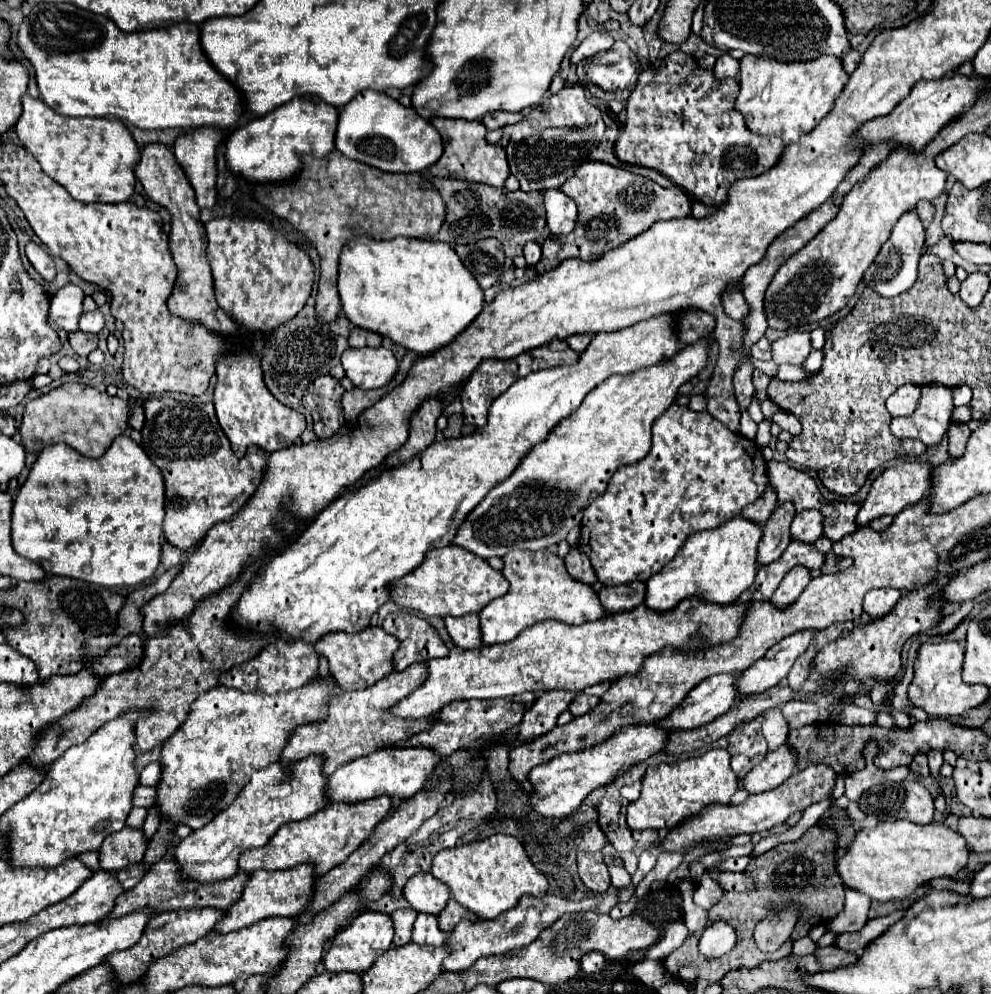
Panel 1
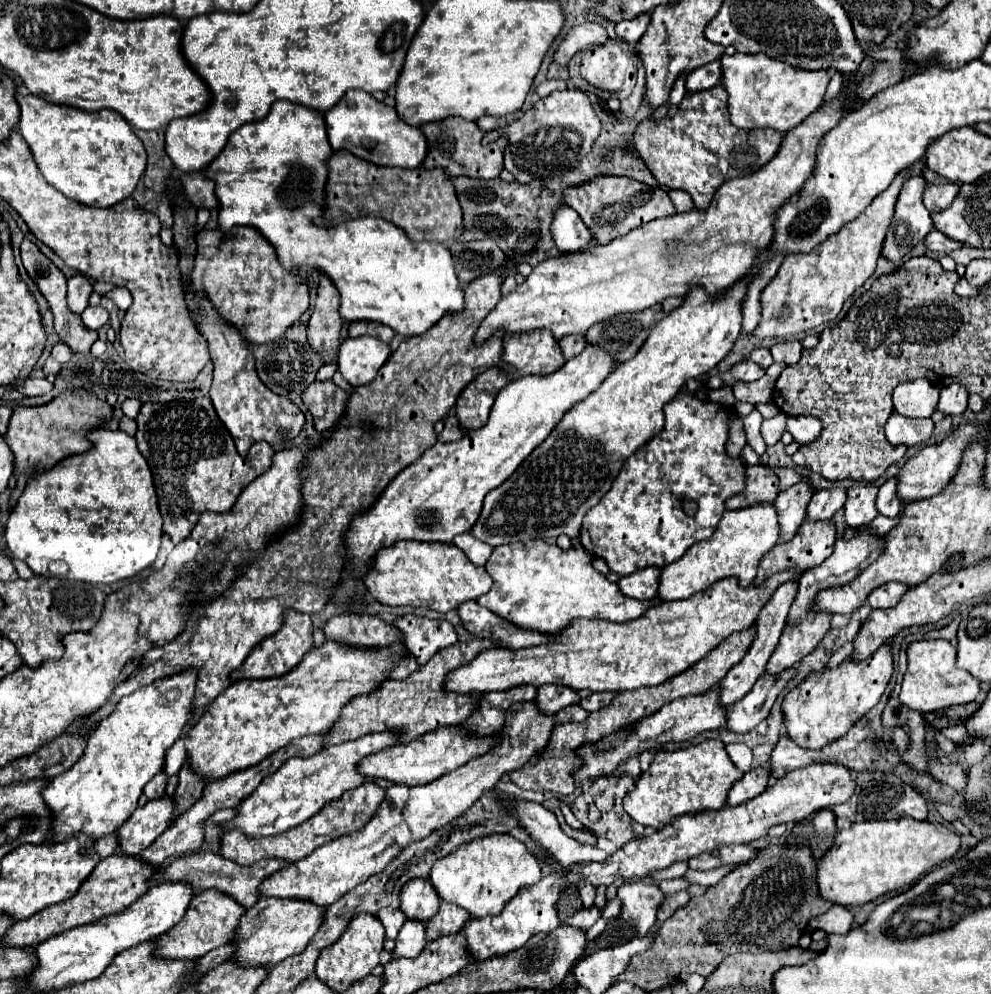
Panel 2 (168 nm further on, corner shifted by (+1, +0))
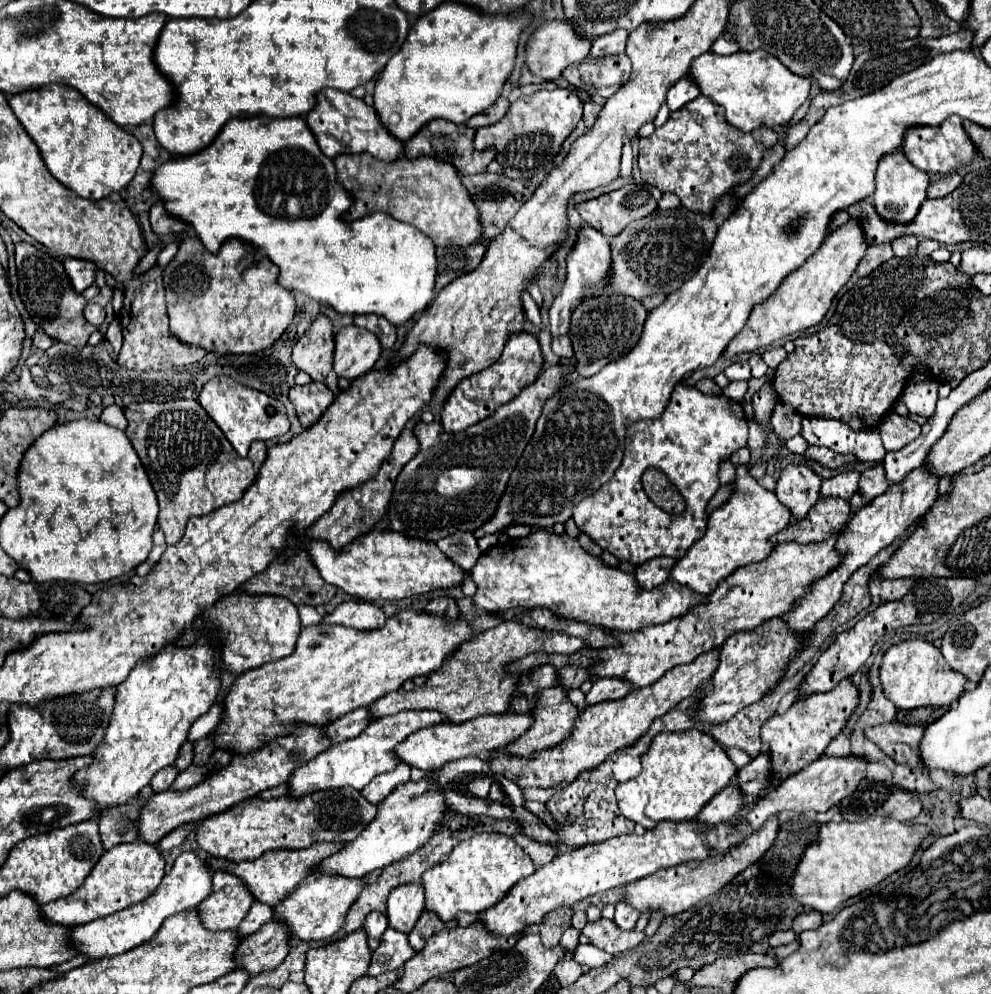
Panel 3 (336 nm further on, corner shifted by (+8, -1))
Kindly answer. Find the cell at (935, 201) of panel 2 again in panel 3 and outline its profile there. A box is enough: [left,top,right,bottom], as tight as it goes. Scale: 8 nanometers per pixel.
[927,174,961,200]

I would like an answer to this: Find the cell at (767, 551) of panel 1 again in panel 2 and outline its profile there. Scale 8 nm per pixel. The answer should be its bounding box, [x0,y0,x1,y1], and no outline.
[774,481,814,541]

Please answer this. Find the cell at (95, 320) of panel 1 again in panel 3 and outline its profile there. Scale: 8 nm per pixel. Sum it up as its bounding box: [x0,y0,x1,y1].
[85,302,105,326]

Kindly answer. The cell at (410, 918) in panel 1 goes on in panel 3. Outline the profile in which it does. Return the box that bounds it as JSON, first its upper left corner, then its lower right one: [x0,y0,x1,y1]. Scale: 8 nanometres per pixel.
[363,912,389,950]

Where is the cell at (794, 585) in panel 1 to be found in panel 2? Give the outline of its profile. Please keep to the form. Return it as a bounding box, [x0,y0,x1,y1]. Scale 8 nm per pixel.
[720,581,798,705]

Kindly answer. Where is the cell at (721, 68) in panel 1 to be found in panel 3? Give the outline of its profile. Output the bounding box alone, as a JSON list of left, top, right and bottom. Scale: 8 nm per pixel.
[667,76,701,112]

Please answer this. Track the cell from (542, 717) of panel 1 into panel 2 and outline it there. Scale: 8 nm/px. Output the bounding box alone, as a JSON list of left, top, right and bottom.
[536,685,580,715]

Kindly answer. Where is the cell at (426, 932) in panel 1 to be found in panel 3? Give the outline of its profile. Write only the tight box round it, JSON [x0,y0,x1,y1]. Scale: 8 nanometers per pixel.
[367,928,415,976]

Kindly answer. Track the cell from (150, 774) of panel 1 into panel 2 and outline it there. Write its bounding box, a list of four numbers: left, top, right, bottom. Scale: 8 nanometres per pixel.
[164,737,186,775]

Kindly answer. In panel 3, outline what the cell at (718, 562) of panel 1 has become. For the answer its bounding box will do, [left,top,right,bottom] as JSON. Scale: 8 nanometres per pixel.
[669,464,791,594]

